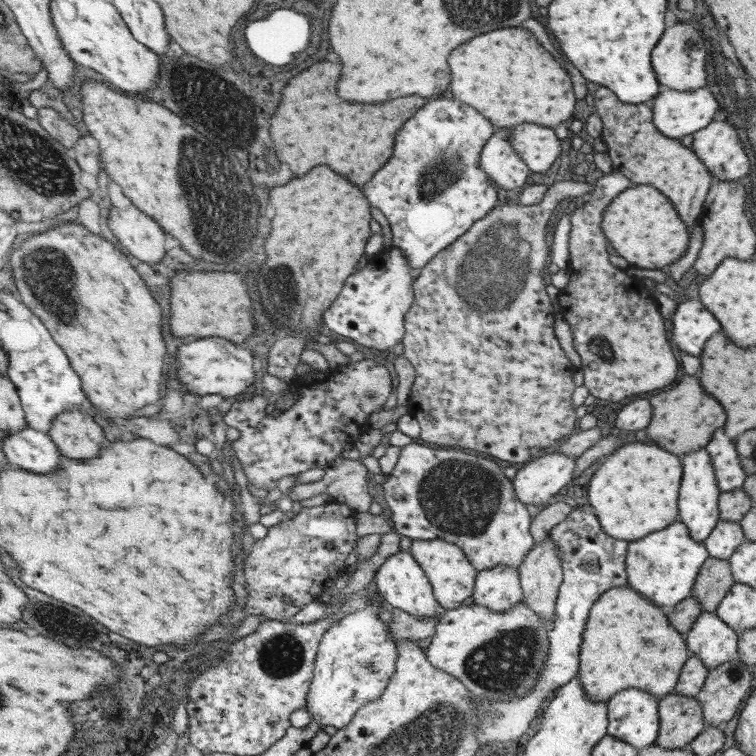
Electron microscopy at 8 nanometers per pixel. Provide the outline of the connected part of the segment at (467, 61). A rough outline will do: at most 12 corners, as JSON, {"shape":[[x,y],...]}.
{"shape":[[526,28],[458,48],[454,94],[499,128],[557,129],[572,76]]}

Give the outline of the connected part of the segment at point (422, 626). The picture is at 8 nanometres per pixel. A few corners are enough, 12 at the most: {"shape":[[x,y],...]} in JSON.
{"shape":[[395,608],[389,630],[398,641],[437,634],[442,616],[420,618]]}

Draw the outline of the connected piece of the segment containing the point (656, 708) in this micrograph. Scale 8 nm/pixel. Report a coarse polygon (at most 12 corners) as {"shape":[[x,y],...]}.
{"shape":[[627,688],[609,702],[609,735],[638,750],[660,737],[660,704]]}

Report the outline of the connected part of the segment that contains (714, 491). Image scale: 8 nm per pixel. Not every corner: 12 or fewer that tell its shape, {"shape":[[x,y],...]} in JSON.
{"shape":[[708,451],[686,453],[678,521],[703,542],[720,519]]}

